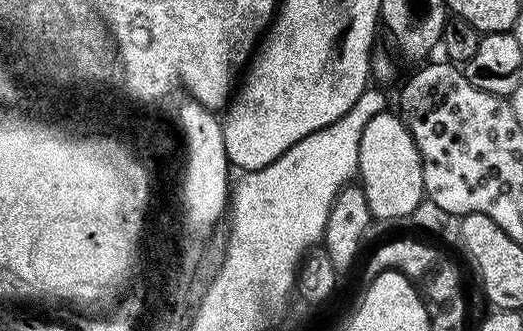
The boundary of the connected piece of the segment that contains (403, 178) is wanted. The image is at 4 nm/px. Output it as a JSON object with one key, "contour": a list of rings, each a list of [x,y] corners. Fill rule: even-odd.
{"contour":[[[383,110],[367,122],[363,138],[359,138],[359,186],[365,192],[370,217],[381,220],[401,220],[412,217],[421,200],[426,199],[423,186],[423,162],[400,115]]]}

